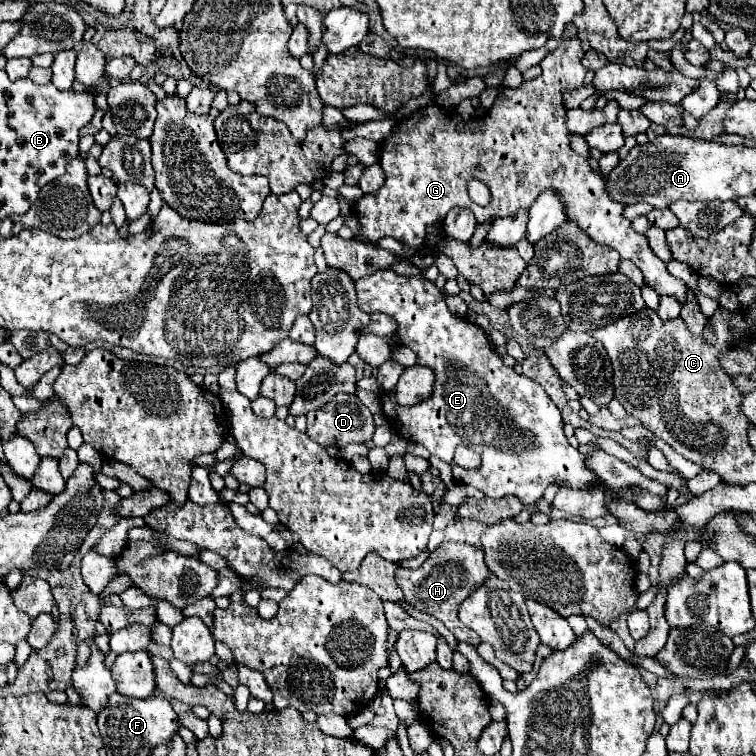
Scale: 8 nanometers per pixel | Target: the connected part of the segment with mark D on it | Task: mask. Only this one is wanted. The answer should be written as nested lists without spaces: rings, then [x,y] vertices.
[[[338,393],[330,403],[326,403],[316,411],[310,411],[306,417],[308,417],[308,431],[306,431],[308,437],[322,447],[334,445],[342,449],[348,443],[370,441],[374,435],[374,421],[372,421],[370,409],[356,395],[350,395],[350,393]]]

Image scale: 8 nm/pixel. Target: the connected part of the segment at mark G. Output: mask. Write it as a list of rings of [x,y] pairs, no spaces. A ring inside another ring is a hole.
[[[574,39],[562,41],[558,49],[554,49],[542,59],[540,77],[524,81],[518,89],[500,91],[492,109],[482,117],[464,121],[458,113],[452,115],[450,111],[444,111],[438,105],[428,105],[416,111],[414,115],[410,115],[408,119],[396,121],[390,137],[384,139],[380,147],[380,167],[386,173],[386,185],[378,189],[376,193],[362,195],[354,203],[354,213],[360,225],[360,229],[354,233],[354,239],[368,243],[368,245],[376,245],[378,239],[382,239],[384,235],[390,235],[396,241],[406,243],[418,253],[422,253],[426,247],[426,235],[428,235],[426,227],[442,223],[446,213],[456,205],[468,207],[474,213],[478,223],[486,223],[490,219],[510,217],[520,209],[526,211],[544,189],[554,189],[564,199],[566,217],[570,221],[576,221],[578,227],[592,241],[616,249],[622,259],[628,259],[634,265],[638,265],[638,269],[644,275],[644,281],[650,287],[654,287],[660,295],[674,295],[682,305],[686,305],[686,299],[688,299],[686,285],[668,273],[666,263],[658,259],[654,251],[650,251],[648,239],[636,233],[630,221],[622,217],[622,205],[614,203],[606,195],[604,179],[592,173],[588,161],[570,147],[570,131],[566,127],[566,107],[562,103],[562,93],[568,89],[568,85],[582,87],[584,75],[586,75],[586,69],[580,63],[582,57],[584,57],[584,51],[580,49],[580,43],[574,43]],[[470,179],[480,179],[492,191],[492,201],[486,207],[476,205],[470,199],[468,189],[466,189],[466,183]]]

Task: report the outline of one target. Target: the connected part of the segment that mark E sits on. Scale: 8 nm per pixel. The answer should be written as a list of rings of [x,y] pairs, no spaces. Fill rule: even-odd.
[[[380,269],[354,281],[354,287],[358,307],[362,311],[382,311],[392,317],[398,325],[396,333],[400,343],[410,347],[418,355],[416,363],[430,367],[436,377],[430,399],[412,407],[402,407],[396,403],[394,393],[384,393],[382,409],[388,423],[404,439],[424,445],[430,455],[446,463],[452,463],[458,445],[466,445],[480,455],[482,463],[478,469],[452,469],[456,483],[472,485],[492,499],[512,495],[524,505],[534,505],[550,483],[572,489],[584,489],[594,483],[594,489],[610,491],[610,495],[606,495],[608,513],[614,515],[624,529],[632,531],[640,545],[650,533],[674,535],[680,531],[680,517],[674,507],[646,511],[618,497],[586,467],[586,455],[574,449],[564,437],[560,409],[546,391],[532,379],[518,375],[512,367],[506,367],[478,325],[470,323],[466,317],[452,315],[442,291],[432,281]],[[502,435],[508,439],[508,449],[496,447],[502,445]]]

